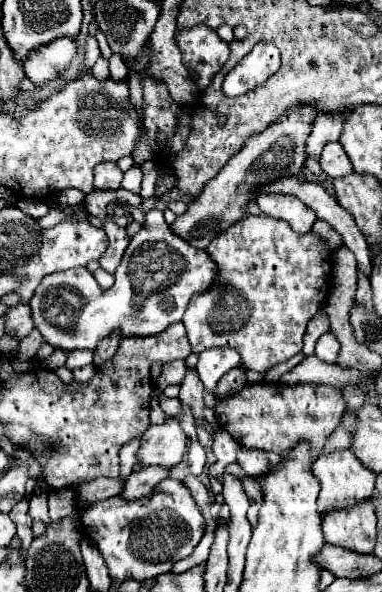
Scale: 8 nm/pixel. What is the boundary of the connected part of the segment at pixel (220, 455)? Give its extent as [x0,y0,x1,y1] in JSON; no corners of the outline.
[210,430,240,480]

